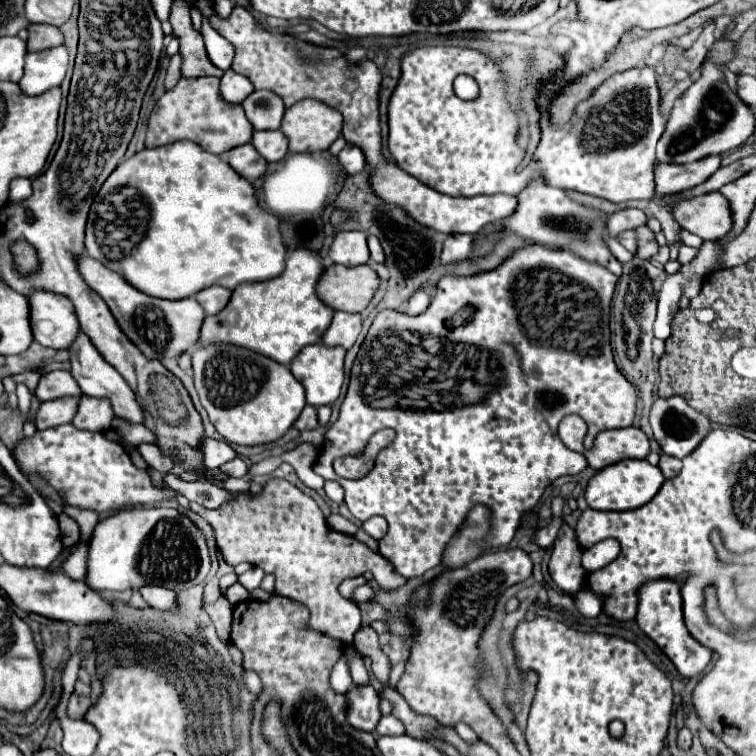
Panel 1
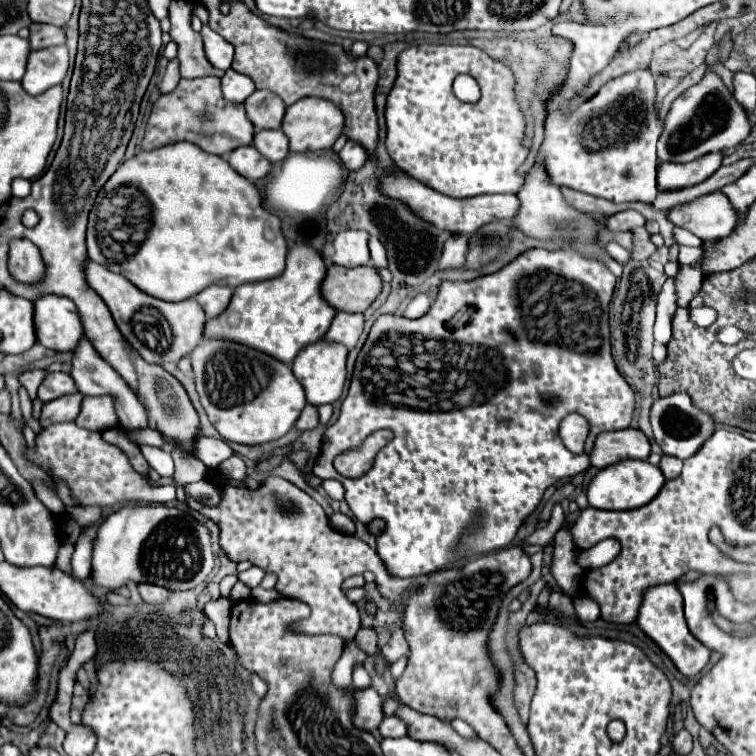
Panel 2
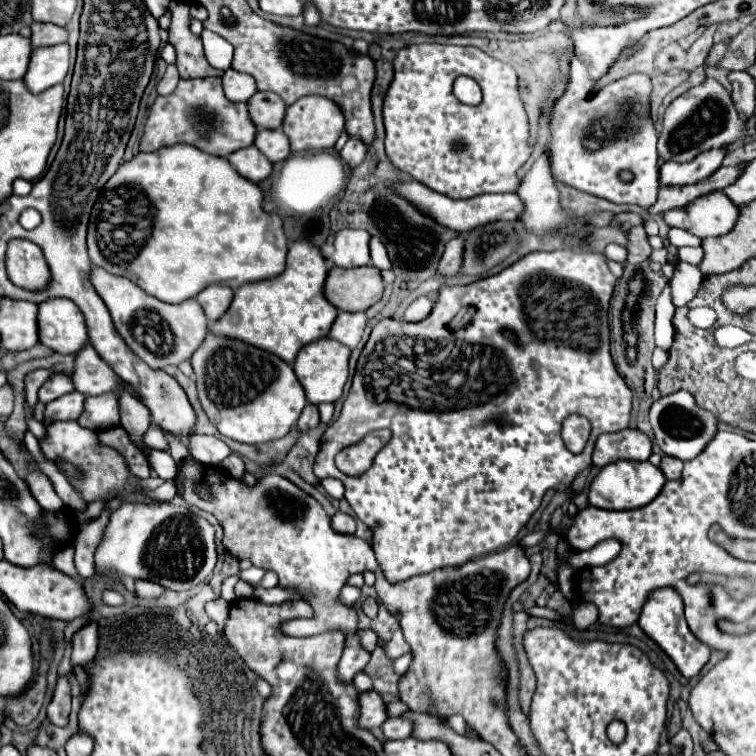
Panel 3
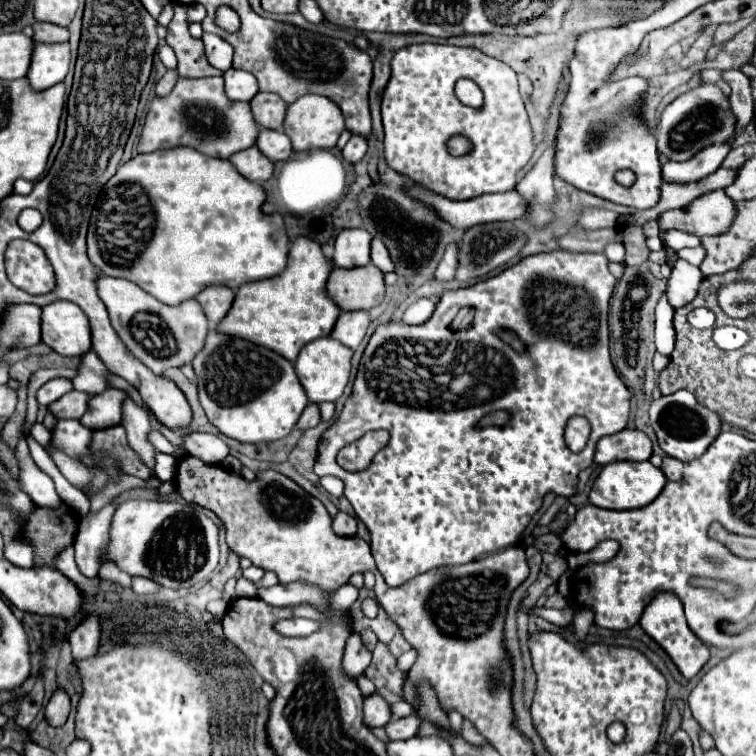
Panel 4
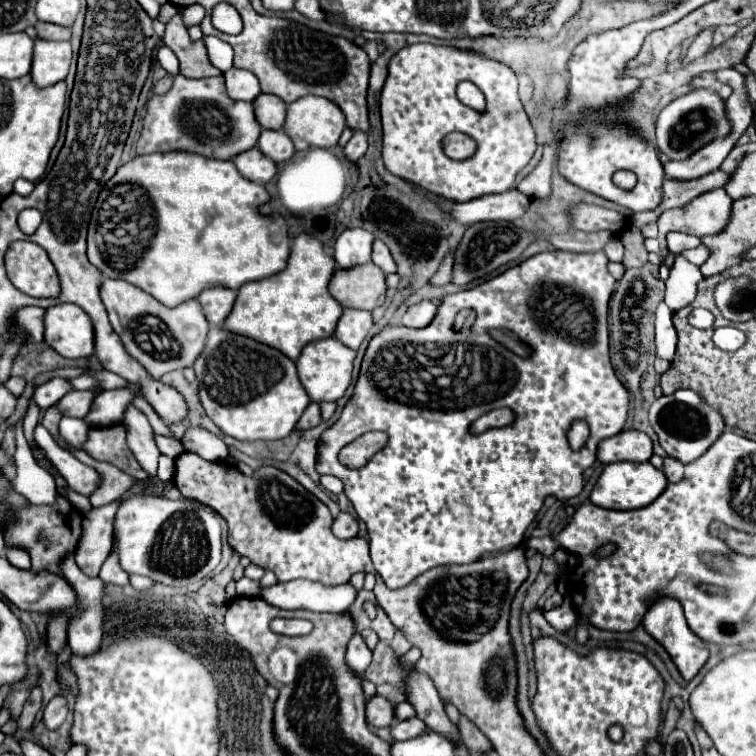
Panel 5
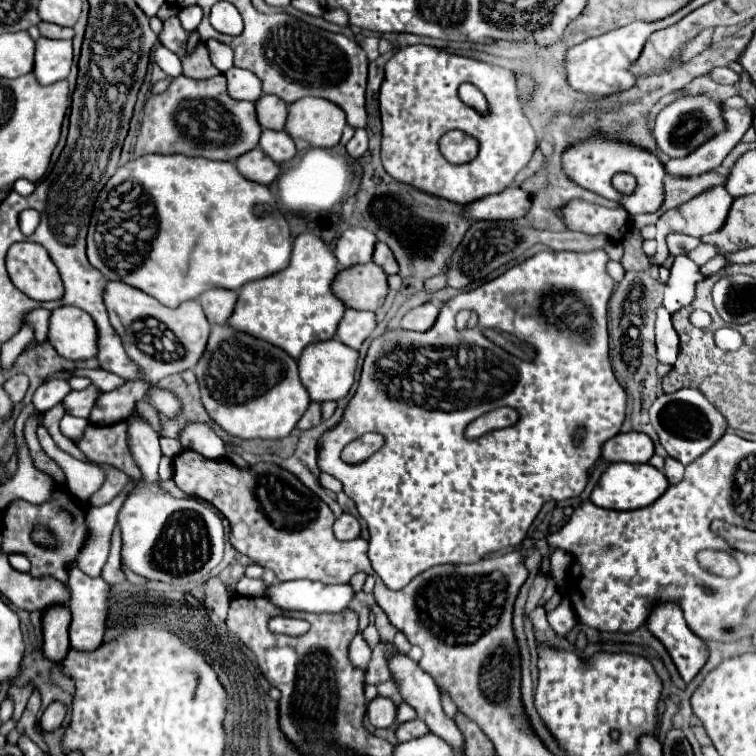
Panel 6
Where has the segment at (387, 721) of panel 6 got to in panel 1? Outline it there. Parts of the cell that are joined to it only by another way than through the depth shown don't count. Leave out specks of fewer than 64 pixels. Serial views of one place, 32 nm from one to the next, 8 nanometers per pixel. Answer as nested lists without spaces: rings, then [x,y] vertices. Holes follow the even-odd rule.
[[[354,686],[346,694],[348,698],[348,722],[364,732],[372,732],[380,722],[380,698],[378,692],[368,686]]]

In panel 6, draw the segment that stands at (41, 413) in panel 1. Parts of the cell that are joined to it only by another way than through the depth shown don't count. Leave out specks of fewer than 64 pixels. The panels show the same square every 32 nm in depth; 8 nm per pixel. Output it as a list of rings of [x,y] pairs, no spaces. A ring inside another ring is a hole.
[[[90,384],[88,388],[84,388],[84,390],[80,390],[80,392],[72,390],[72,392],[64,398],[62,404],[66,406],[66,412],[68,412],[68,414],[80,416],[80,418],[88,418],[90,412],[92,412],[92,408],[96,406],[98,396],[100,396],[100,390],[98,390],[94,384]]]

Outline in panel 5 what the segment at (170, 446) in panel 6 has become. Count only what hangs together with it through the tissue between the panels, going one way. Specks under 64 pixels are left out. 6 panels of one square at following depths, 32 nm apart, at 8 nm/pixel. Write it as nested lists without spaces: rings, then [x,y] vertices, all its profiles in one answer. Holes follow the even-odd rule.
[[[156,436],[156,442],[158,442],[158,448],[164,456],[170,456],[170,458],[176,458],[180,456],[180,452],[184,452],[180,440],[174,440],[174,438],[166,438],[166,436]]]

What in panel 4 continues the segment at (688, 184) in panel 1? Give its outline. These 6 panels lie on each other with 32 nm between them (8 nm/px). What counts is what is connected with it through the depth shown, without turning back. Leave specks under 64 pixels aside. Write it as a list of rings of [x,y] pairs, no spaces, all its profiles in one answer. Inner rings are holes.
[[[732,140],[728,144],[714,144],[712,148],[704,148],[704,152],[698,152],[692,156],[692,160],[686,162],[672,162],[668,160],[662,166],[662,174],[666,182],[696,182],[714,170],[720,168],[722,160],[732,148]]]

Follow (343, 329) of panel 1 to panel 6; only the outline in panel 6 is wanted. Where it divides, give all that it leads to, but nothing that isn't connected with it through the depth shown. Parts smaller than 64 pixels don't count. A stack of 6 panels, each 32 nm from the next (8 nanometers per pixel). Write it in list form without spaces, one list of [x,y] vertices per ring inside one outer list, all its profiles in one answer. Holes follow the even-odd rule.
[[[348,308],[338,326],[336,338],[342,340],[346,346],[358,350],[362,346],[362,342],[372,334],[374,328],[376,328],[374,312],[360,312],[360,310]]]

